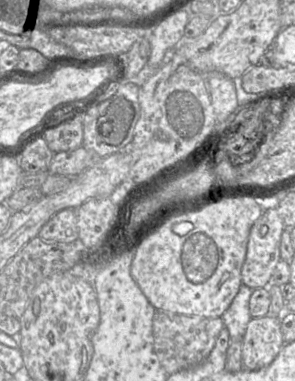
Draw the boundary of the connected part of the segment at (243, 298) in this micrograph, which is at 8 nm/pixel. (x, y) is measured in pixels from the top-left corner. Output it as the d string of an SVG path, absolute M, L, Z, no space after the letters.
M241 285L228 309L221 316L224 326L229 331L230 342L233 339L242 339L248 323L252 319L249 310L249 301L253 289Z

